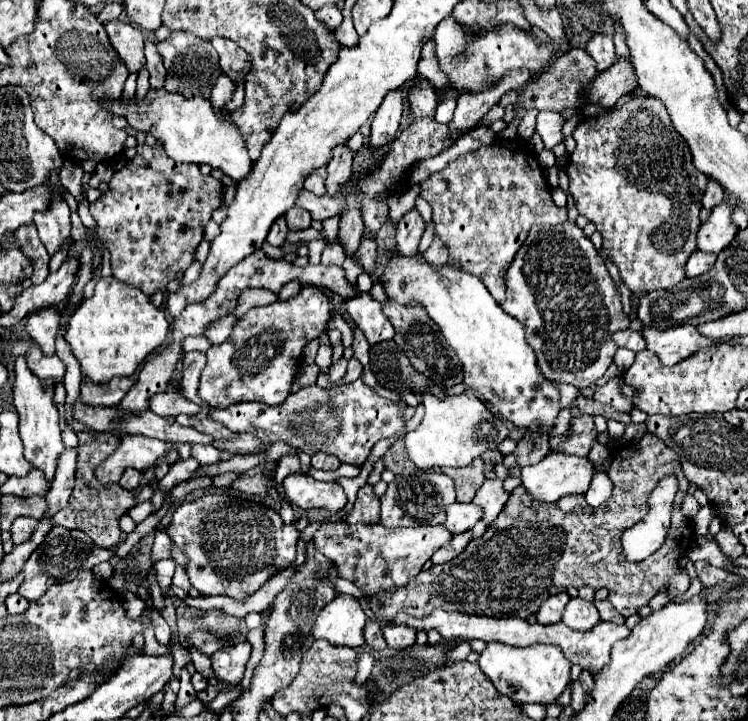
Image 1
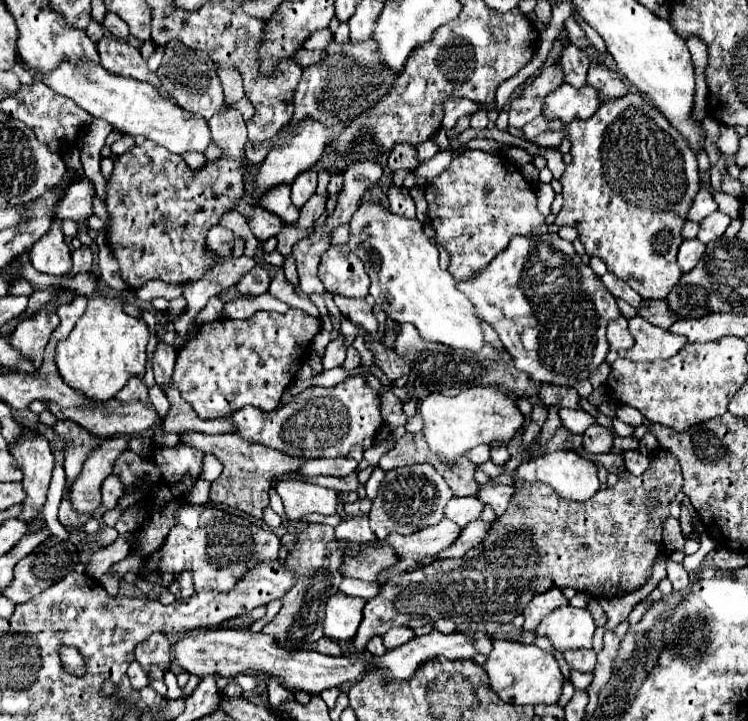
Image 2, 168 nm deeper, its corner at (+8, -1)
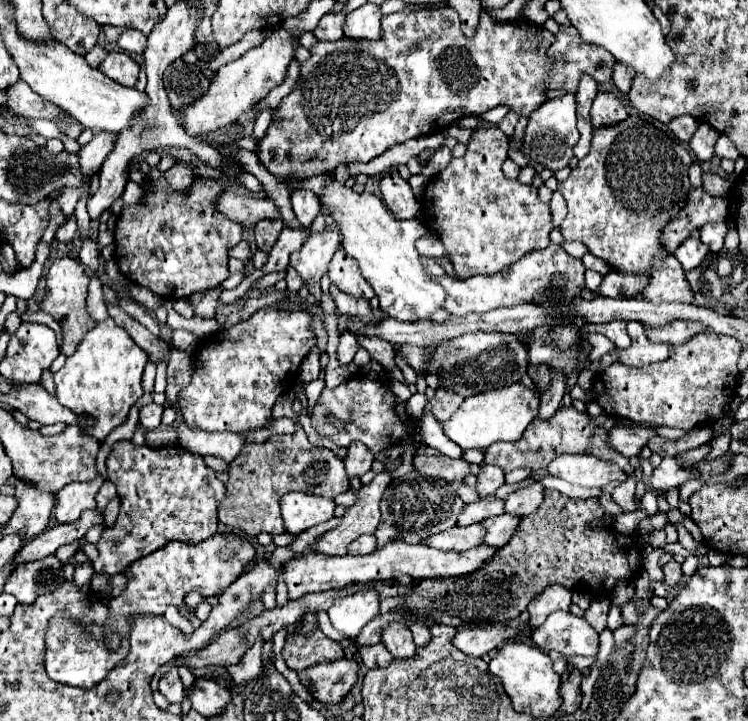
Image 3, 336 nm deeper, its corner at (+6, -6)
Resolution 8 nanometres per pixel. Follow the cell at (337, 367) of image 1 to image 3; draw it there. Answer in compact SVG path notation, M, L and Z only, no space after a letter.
M353 332L349 334L343 334L341 340L339 340L339 348L337 348L337 358L341 364L349 364L355 356L355 352L359 350L359 344L357 344L357 338Z

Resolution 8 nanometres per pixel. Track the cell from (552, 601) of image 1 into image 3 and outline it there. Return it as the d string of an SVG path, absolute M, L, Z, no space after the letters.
M551 584L529 602L529 608L527 608L531 614L529 622L533 626L541 626L551 612L569 610L569 604L571 604L571 590L559 584Z

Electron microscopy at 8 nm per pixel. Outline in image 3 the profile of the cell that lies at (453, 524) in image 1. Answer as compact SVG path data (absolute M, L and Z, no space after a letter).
M489 496L489 498L477 500L477 502L473 502L473 504L465 504L457 524L459 524L459 526L469 526L469 524L483 522L485 518L489 518L489 516L499 516L499 514L505 514L505 502L499 500L499 498Z

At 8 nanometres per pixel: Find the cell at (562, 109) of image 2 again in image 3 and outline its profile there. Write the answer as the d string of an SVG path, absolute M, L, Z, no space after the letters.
M565 94L561 98L545 100L537 110L533 110L527 118L527 128L523 136L523 152L529 158L529 166L535 170L561 170L569 166L569 160L573 158L573 146L579 140L577 130L577 118L575 118L575 96Z

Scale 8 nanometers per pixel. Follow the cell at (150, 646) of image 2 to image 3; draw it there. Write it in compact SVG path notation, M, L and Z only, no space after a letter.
M171 668L161 680L159 680L159 692L165 696L169 704L181 704L185 698L185 688L179 680L177 668Z

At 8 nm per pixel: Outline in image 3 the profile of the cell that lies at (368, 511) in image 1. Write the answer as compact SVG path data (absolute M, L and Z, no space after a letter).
M363 534L361 538L357 538L355 542L351 542L347 546L347 554L353 554L353 556L363 556L363 554L369 554L373 552L377 546L377 540L373 534Z

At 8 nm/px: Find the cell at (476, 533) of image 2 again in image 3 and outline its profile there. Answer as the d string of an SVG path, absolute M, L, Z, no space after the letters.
M501 514L501 516L487 518L483 522L485 528L487 528L485 544L495 546L495 548L505 546L511 540L511 536L515 534L519 522L521 522L521 516L515 516L515 514Z

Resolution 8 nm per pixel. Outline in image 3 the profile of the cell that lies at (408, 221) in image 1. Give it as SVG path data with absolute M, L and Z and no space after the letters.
M397 170L387 172L383 176L383 180L379 182L379 188L381 188L381 194L383 194L387 208L395 214L395 218L407 220L407 218L417 216L419 202L415 198L409 182L403 180Z

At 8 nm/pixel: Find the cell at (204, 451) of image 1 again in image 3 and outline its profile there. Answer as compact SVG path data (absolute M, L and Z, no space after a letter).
M117 442L113 444L113 450L107 458L107 472L109 480L117 486L117 494L121 498L121 512L117 516L115 526L105 528L97 542L99 556L91 562L97 574L107 574L107 576L119 574L125 570L125 566L129 566L129 562L135 562L137 558L143 558L145 554L151 554L173 540L197 544L217 534L219 526L217 506L225 498L225 484L217 480L215 472L205 466L199 454L187 452L179 444L165 448L149 448L149 446L139 448L133 442Z

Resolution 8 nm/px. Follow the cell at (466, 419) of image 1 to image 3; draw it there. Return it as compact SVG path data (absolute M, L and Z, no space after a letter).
M511 384L511 386L495 388L495 390L465 398L461 408L453 414L453 418L443 424L443 430L463 450L487 448L499 440L505 440L505 442L519 440L525 428L537 416L537 410L539 410L539 390L527 388L523 384Z

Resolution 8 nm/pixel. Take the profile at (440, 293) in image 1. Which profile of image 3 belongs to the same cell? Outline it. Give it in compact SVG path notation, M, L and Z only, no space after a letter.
M335 176L331 184L317 194L317 198L341 232L343 250L357 260L365 280L379 296L379 304L385 314L401 322L415 322L427 320L433 310L441 310L445 290L441 290L441 286L427 276L419 260L419 252L415 250L415 240L427 232L427 226L421 218L395 220L379 196L373 196L371 192L357 194L345 184L339 184Z

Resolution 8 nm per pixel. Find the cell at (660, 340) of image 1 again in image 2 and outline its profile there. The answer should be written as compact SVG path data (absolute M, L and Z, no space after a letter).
M641 315L629 319L629 329L631 329L631 335L635 337L635 345L627 351L621 351L619 357L631 359L631 361L669 359L687 343L683 335L675 335L667 329L655 327Z

